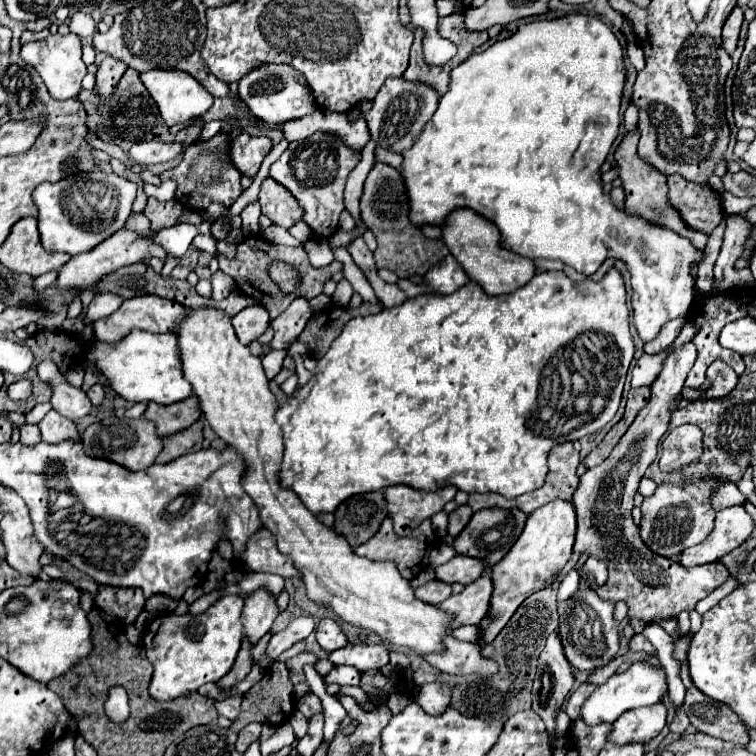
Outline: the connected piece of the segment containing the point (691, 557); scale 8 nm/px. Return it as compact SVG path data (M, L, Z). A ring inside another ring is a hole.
M743 504L725 508L715 518L715 528L703 540L703 544L697 544L693 548L687 548L681 554L683 566L701 566L715 562L741 546L753 532L753 518L747 514Z

